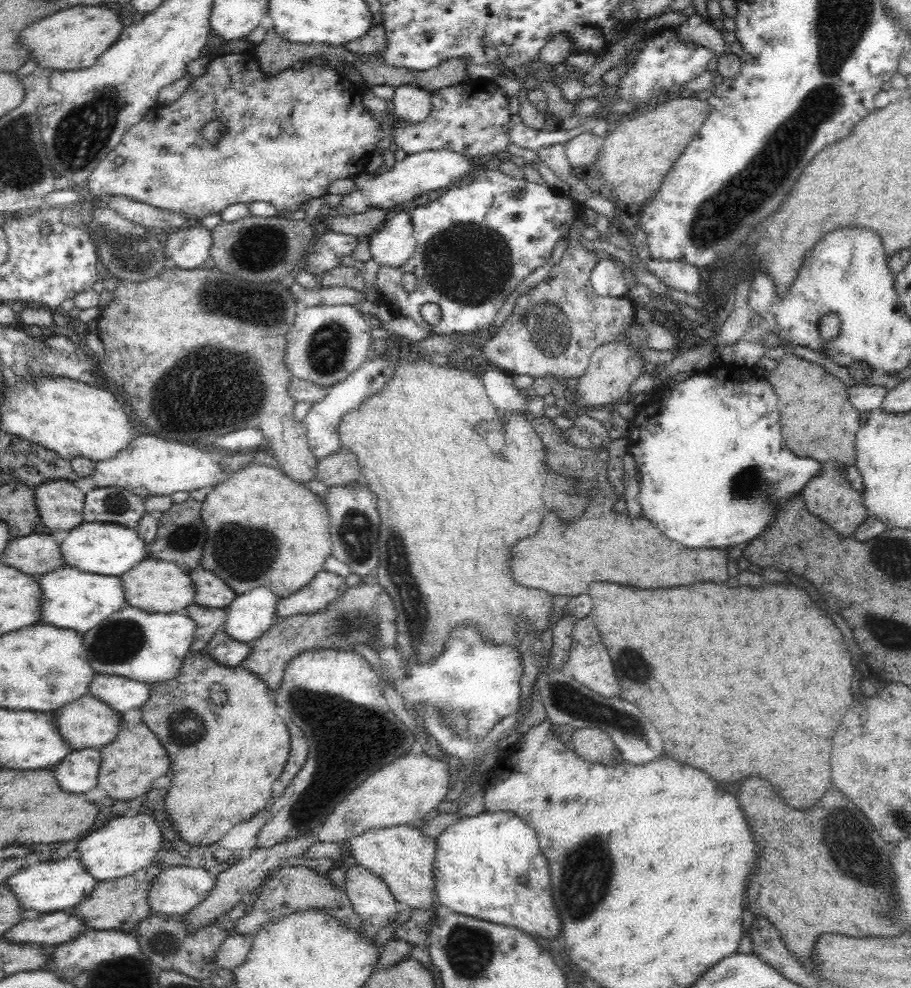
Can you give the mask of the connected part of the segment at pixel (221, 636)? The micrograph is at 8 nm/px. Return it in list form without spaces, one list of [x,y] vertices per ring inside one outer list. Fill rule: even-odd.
[[[222,629],[208,641],[202,652],[222,666],[235,667],[248,658],[250,650],[250,643],[238,642]]]

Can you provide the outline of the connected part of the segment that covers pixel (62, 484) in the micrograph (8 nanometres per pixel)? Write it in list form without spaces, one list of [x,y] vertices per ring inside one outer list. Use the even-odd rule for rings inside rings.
[[[67,480],[41,483],[34,491],[42,526],[50,531],[70,531],[83,524],[85,493]]]

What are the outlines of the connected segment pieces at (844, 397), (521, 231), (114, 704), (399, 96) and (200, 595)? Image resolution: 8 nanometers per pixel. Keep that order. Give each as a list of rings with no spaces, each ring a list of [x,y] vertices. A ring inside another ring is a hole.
[[[788,353],[778,362],[773,371],[767,371],[764,377],[774,389],[782,418],[782,436],[784,442],[802,458],[814,458],[820,463],[838,460],[845,465],[856,462],[855,436],[860,428],[860,412],[848,400],[848,389],[838,377],[828,373],[816,362],[806,361],[804,358]]]
[[[496,169],[475,174],[473,178],[443,190],[444,194],[438,199],[418,205],[409,212],[413,235],[417,240],[415,251],[399,267],[381,266],[377,272],[377,288],[381,304],[390,310],[394,318],[411,318],[433,334],[473,334],[490,327],[506,298],[526,276],[557,257],[555,252],[559,252],[568,237],[572,222],[581,216],[582,207],[572,197],[562,197],[558,190],[549,186],[533,184],[526,179],[516,180]],[[512,191],[522,191],[522,196],[513,198]],[[406,272],[416,276],[415,291],[407,292],[402,288],[402,276]],[[429,302],[438,304],[442,314],[442,320],[434,326],[424,322],[420,314],[421,306]]]
[[[95,674],[88,692],[122,716],[128,710],[141,708],[148,700],[150,685],[123,676]]]
[[[402,85],[396,87],[392,96],[392,116],[414,124],[426,120],[431,112],[431,98],[427,90]]]
[[[201,565],[188,572],[194,583],[195,603],[208,608],[224,608],[238,596],[224,581]]]

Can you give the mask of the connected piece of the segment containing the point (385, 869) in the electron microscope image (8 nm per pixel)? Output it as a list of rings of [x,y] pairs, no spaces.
[[[396,825],[388,828],[371,828],[353,836],[343,843],[344,850],[370,872],[377,874],[390,889],[398,902],[419,909],[434,909],[438,904],[435,891],[432,865],[435,859],[436,841],[425,836],[412,825]]]

